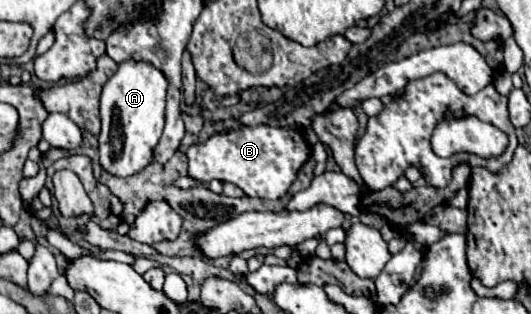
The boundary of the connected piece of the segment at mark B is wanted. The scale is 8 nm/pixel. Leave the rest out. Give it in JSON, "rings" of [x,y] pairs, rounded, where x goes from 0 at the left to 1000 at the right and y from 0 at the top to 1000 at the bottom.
{"rings":[[[484,395],[476,408],[450,401],[450,414],[405,420],[379,459],[363,459],[352,471],[356,503],[356,561],[375,573],[379,586],[412,573],[435,580],[465,624],[484,631],[525,631],[537,624],[540,599],[559,561],[559,541],[578,516],[586,490],[586,465],[574,446],[574,420],[567,408],[514,408],[503,395]]]}

